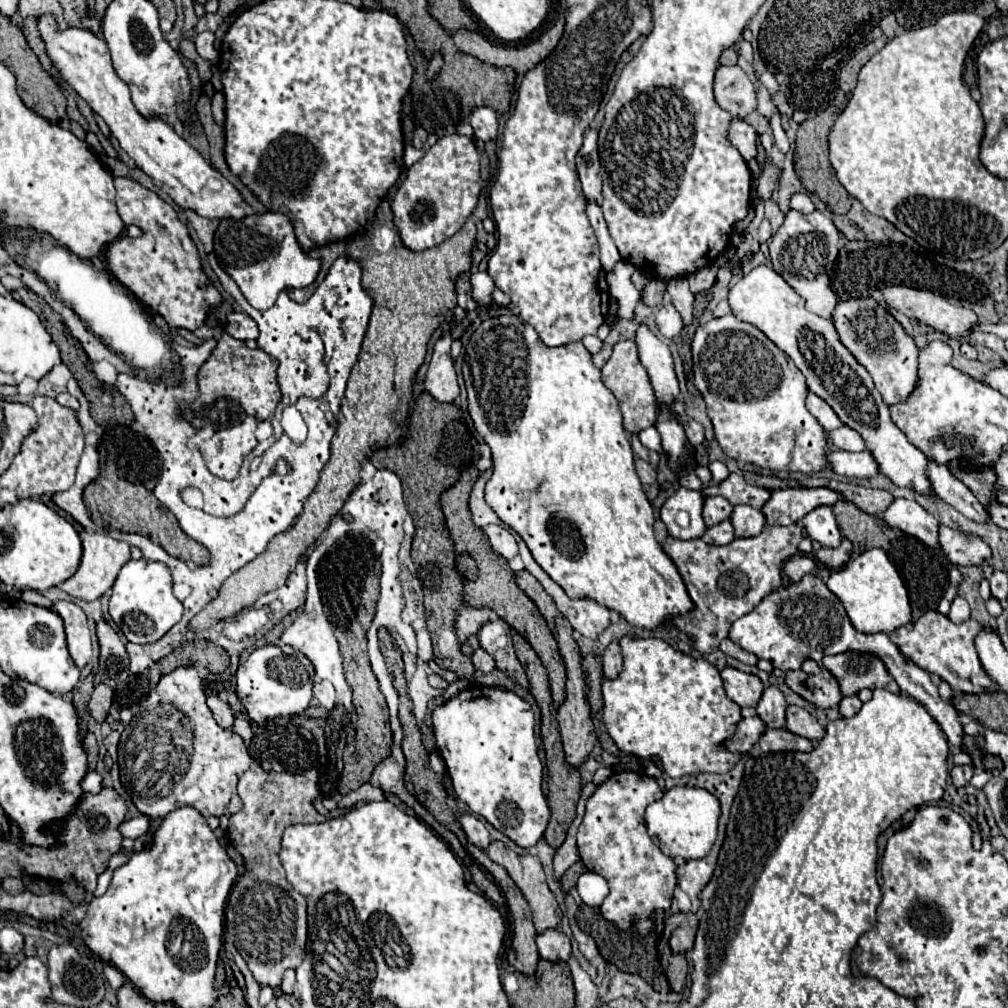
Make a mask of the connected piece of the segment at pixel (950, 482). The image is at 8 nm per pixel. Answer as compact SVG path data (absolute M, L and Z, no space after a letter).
M929 460L929 468L927 468L929 480L935 488L935 494L951 504L955 510L959 510L963 516L975 520L975 522L989 522L989 514L987 508L973 496L973 492L961 482L957 480L945 466L935 464L933 460Z

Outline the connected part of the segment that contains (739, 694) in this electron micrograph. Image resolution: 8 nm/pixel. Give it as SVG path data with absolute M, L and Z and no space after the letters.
M725 666L721 670L721 678L725 684L727 696L735 704L739 704L741 708L743 706L757 706L757 702L763 694L763 682L757 676L745 674L745 672L731 668L731 666Z

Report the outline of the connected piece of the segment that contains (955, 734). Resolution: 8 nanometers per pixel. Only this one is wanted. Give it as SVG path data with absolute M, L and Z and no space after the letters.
M805 574L799 582L795 582L795 584L789 582L787 586L781 586L779 590L767 594L767 598L763 598L763 602L759 602L759 606L755 606L755 610L751 610L749 614L745 614L743 618L733 622L733 626L729 630L729 638L735 644L739 644L743 650L753 652L757 658L769 660L779 670L799 670L805 658L811 658L821 664L821 658L827 654L841 654L841 652L849 652L849 650L871 652L883 660L883 664L887 666L887 672L893 676L893 680L897 682L901 692L913 696L929 710L929 714L943 728L949 744L961 746L961 742L963 742L963 726L957 720L959 712L951 706L949 700L941 700L941 696L937 692L937 684L931 678L931 674L917 668L909 660L905 660L905 656L889 640L887 634L857 632L851 626L847 612L845 612L843 604L839 602L839 598L835 598L835 594L831 594L831 590L825 586L825 582L819 576Z

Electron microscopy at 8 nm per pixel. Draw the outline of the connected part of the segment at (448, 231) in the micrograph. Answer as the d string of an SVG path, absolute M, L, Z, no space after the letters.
M461 134L441 136L425 156L407 170L407 178L399 186L391 210L401 242L413 252L439 246L451 238L477 208L477 198L483 188L479 176L479 154L475 144Z

